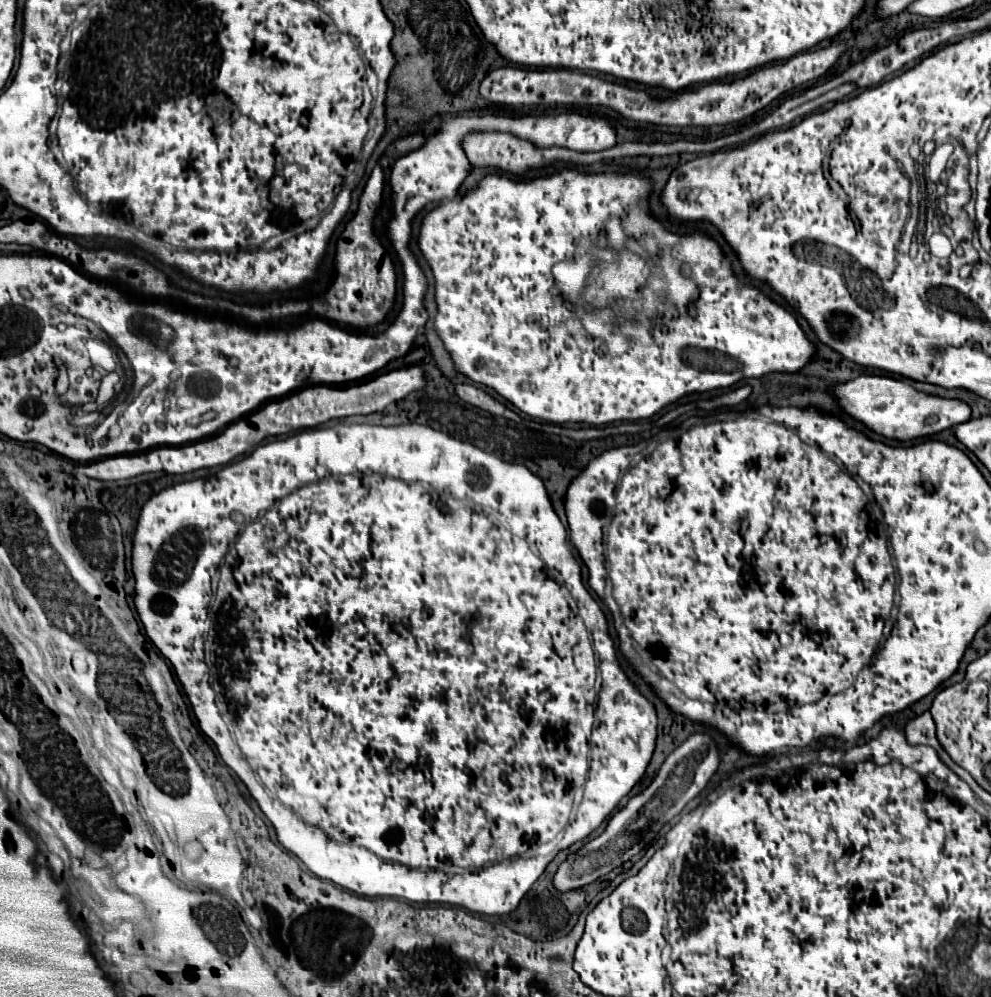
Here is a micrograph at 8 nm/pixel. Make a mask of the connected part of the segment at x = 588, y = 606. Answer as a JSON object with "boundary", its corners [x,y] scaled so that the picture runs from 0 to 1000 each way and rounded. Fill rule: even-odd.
{"boundary":[[[342,423],[335,428],[325,427],[315,430],[307,430],[293,436],[292,439],[288,439],[288,441],[275,441],[275,443],[263,445],[263,447],[259,447],[253,455],[249,455],[247,459],[243,459],[243,461],[239,461],[239,463],[229,465],[225,471],[221,471],[221,473],[219,473],[217,477],[213,477],[213,479],[201,479],[201,481],[183,483],[183,485],[177,485],[177,487],[173,487],[173,489],[160,493],[160,495],[156,495],[156,497],[152,497],[152,499],[146,504],[146,508],[144,508],[142,516],[140,516],[140,524],[138,524],[138,532],[136,532],[136,540],[134,540],[134,576],[136,576],[136,594],[138,594],[138,596],[136,596],[136,608],[138,608],[138,614],[140,614],[140,620],[142,620],[144,628],[146,628],[146,636],[154,642],[154,646],[160,650],[160,654],[162,654],[162,656],[175,666],[175,670],[177,670],[177,674],[179,674],[179,680],[183,682],[183,686],[185,686],[185,690],[187,690],[187,696],[191,698],[191,704],[193,704],[193,708],[195,708],[195,714],[197,714],[197,718],[199,718],[199,722],[201,722],[201,730],[203,730],[203,732],[205,732],[205,734],[217,744],[219,754],[221,754],[221,758],[227,762],[227,766],[229,766],[229,768],[231,768],[231,770],[233,770],[233,772],[235,772],[235,774],[247,784],[247,788],[251,790],[253,798],[259,802],[261,810],[267,814],[267,818],[269,818],[269,820],[273,822],[273,826],[277,828],[277,835],[280,835],[282,845],[284,845],[292,855],[296,855],[298,859],[302,859],[302,861],[308,865],[308,869],[310,869],[318,879],[322,879],[322,881],[326,881],[326,883],[334,883],[336,887],[340,887],[340,889],[344,889],[344,891],[348,891],[348,893],[354,893],[354,895],[358,895],[358,897],[362,897],[362,899],[372,899],[372,901],[388,899],[388,901],[407,901],[407,903],[411,903],[411,905],[423,905],[423,907],[457,907],[457,909],[471,911],[471,913],[475,913],[475,915],[495,917],[495,919],[497,919],[497,917],[514,917],[514,915],[518,915],[518,913],[524,909],[524,905],[526,905],[526,901],[530,899],[530,895],[532,895],[532,893],[542,885],[542,881],[550,875],[550,871],[552,871],[552,867],[558,863],[558,859],[560,859],[564,853],[574,851],[576,847],[580,847],[580,845],[584,845],[584,843],[596,839],[596,837],[608,826],[608,822],[610,822],[610,820],[613,820],[613,818],[625,808],[627,800],[633,798],[635,792],[647,782],[647,778],[651,776],[651,770],[653,770],[653,766],[655,766],[655,762],[657,762],[657,758],[659,758],[661,740],[663,740],[663,718],[661,718],[661,710],[659,710],[657,704],[655,704],[655,702],[653,702],[653,700],[651,700],[651,698],[649,698],[649,696],[647,696],[637,684],[635,684],[635,680],[631,678],[629,670],[625,668],[623,658],[621,658],[621,650],[619,650],[619,642],[615,640],[615,634],[613,634],[613,622],[610,622],[610,618],[608,618],[604,606],[596,600],[596,596],[594,596],[592,590],[588,588],[588,584],[586,584],[586,570],[584,570],[582,562],[576,558],[574,548],[570,546],[570,542],[572,542],[570,528],[566,526],[564,518],[560,516],[560,512],[558,512],[558,508],[556,508],[556,504],[554,504],[552,491],[550,491],[550,487],[548,487],[548,483],[546,483],[546,479],[542,479],[540,475],[536,475],[530,467],[526,467],[526,465],[516,465],[514,462],[506,461],[506,459],[502,459],[502,457],[497,457],[497,455],[493,455],[493,453],[487,453],[485,449],[481,449],[481,447],[477,447],[477,445],[473,445],[473,443],[461,441],[461,439],[449,435],[449,433],[437,431],[435,427],[427,427],[427,425],[407,425],[407,427],[372,427],[372,425],[366,425],[366,427],[350,427],[350,425]],[[219,570],[221,570],[221,588],[219,588],[217,600],[215,600],[215,604],[213,604],[213,614],[211,614],[211,602],[213,602],[213,578],[217,576]],[[558,582],[562,582],[568,590],[572,590],[572,593],[566,592],[566,588],[560,586]],[[574,596],[580,601],[580,606],[583,606],[583,612],[580,612],[580,608],[574,608],[571,602],[571,599],[574,599]],[[288,624],[292,626],[290,644],[282,644],[282,642],[286,642],[286,640],[280,640],[280,638],[288,638],[286,634],[290,634]],[[212,627],[213,640],[209,642],[209,650],[207,650],[206,656],[206,642]],[[483,628],[489,628],[489,634],[487,634],[487,636],[489,636],[489,644],[487,644],[487,640],[483,642],[483,638],[485,638]],[[554,740],[562,740],[562,744],[564,744],[564,746],[558,750],[560,756],[558,756],[558,754],[554,756]],[[550,756],[554,756],[554,760],[556,760],[554,764],[548,764]],[[261,782],[269,788],[269,792],[271,792],[277,800],[273,800],[273,796],[269,796],[269,792],[265,792],[265,786],[263,786]],[[586,790],[588,790],[588,800],[586,800],[586,804],[582,806],[582,810],[580,810],[580,814],[578,814],[580,796],[582,796],[582,792],[586,792]],[[516,812],[518,812],[518,814],[524,812],[526,818],[520,818],[522,822],[516,822],[516,820],[518,820],[518,818],[516,818]]]}

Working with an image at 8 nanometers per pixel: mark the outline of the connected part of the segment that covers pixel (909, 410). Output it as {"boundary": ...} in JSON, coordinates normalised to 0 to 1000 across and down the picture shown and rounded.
{"boundary":[[[867,377],[863,381],[839,389],[839,393],[843,395],[849,409],[857,417],[869,421],[879,431],[903,441],[921,441],[927,437],[939,437],[960,427],[972,425],[980,419],[980,407],[976,403],[933,395],[897,377]]]}

